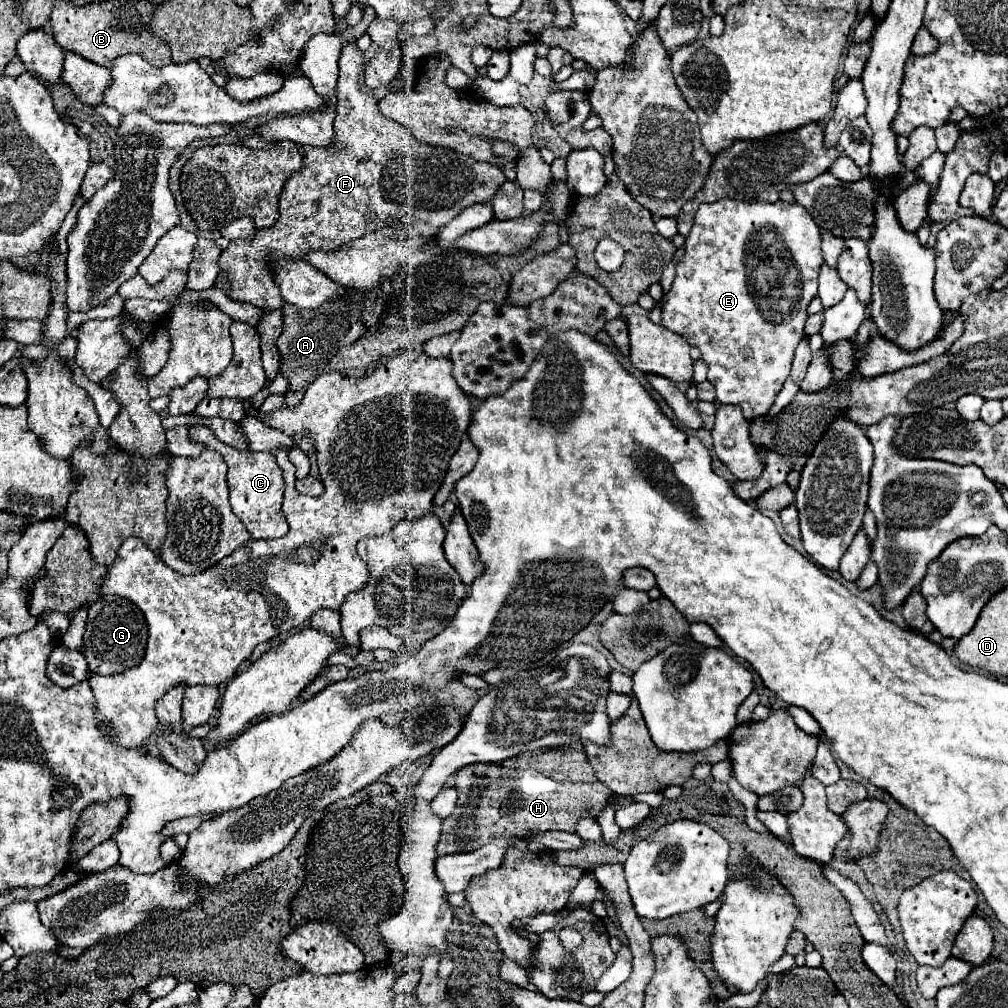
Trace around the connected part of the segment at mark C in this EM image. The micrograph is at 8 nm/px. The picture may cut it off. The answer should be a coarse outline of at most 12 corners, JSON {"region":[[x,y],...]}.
{"region":[[210,427],[190,439],[228,465],[230,507],[252,539],[288,533],[272,453],[232,451]]}

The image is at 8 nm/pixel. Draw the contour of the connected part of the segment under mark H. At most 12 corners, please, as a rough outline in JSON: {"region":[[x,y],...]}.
{"region":[[564,747],[456,773],[438,855],[574,831],[612,791]]}

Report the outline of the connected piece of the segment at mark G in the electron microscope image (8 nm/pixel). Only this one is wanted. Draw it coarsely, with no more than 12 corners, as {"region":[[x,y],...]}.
{"region":[[104,595],[88,607],[82,655],[116,675],[144,659],[142,611]]}

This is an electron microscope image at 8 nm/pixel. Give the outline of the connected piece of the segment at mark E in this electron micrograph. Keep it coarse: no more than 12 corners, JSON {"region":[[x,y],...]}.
{"region":[[800,203],[696,211],[662,325],[766,415],[818,293]]}

